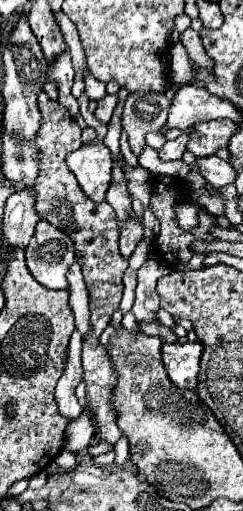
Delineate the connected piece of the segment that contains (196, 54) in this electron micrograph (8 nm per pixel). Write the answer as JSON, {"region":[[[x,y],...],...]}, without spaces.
{"region":[[[192,27],[182,35],[182,43],[184,43],[184,47],[186,47],[186,51],[188,51],[190,59],[192,59],[198,67],[208,69],[208,71],[212,73],[212,67],[214,67],[214,65],[212,65],[212,61],[210,61],[208,53],[204,51],[204,45],[202,45],[200,35],[198,35]]]}

